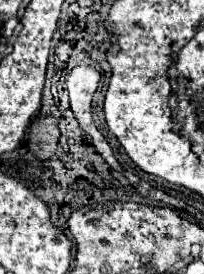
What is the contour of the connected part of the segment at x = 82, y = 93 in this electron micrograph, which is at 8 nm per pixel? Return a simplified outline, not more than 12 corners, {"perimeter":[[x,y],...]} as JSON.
{"perimeter":[[76,66],[68,74],[70,108],[98,154],[116,170],[124,168],[92,120],[92,96],[100,72]]}

